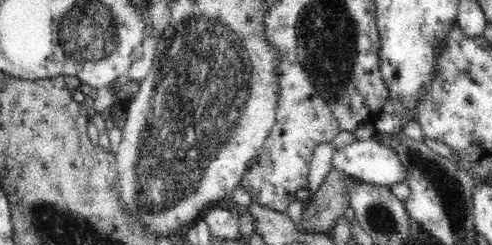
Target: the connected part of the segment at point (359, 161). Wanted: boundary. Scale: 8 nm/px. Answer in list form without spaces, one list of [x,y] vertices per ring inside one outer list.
[[[355,139],[350,145],[335,150],[331,168],[375,186],[403,183],[409,173],[401,164],[399,154],[375,139]]]

